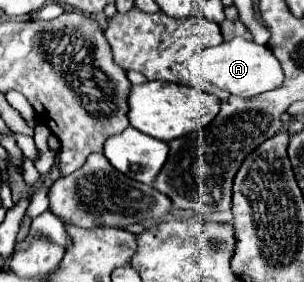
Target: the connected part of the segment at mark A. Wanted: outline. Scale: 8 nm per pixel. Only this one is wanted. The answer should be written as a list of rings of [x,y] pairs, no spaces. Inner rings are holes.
[[[233,38],[229,42],[223,42],[223,44],[217,44],[217,46],[207,46],[195,54],[191,54],[187,60],[185,60],[185,73],[186,73],[186,85],[181,86],[193,86],[197,90],[201,90],[203,87],[204,78],[209,80],[211,84],[219,86],[221,90],[227,90],[229,94],[233,96],[239,96],[239,98],[253,98],[257,94],[263,94],[267,90],[273,90],[277,86],[281,86],[283,82],[283,70],[281,70],[281,64],[279,60],[269,52],[267,46],[259,46],[255,42],[247,42],[243,38]]]

